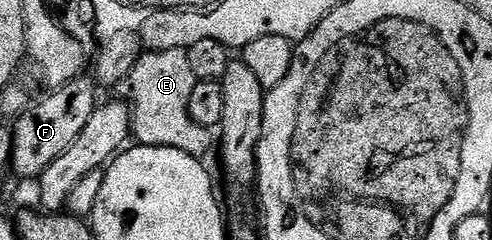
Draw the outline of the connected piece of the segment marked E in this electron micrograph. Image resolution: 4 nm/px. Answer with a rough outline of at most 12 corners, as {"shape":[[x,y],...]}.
{"shape":[[186,50],[143,53],[128,79],[139,146],[202,160],[216,138],[188,112]]}

